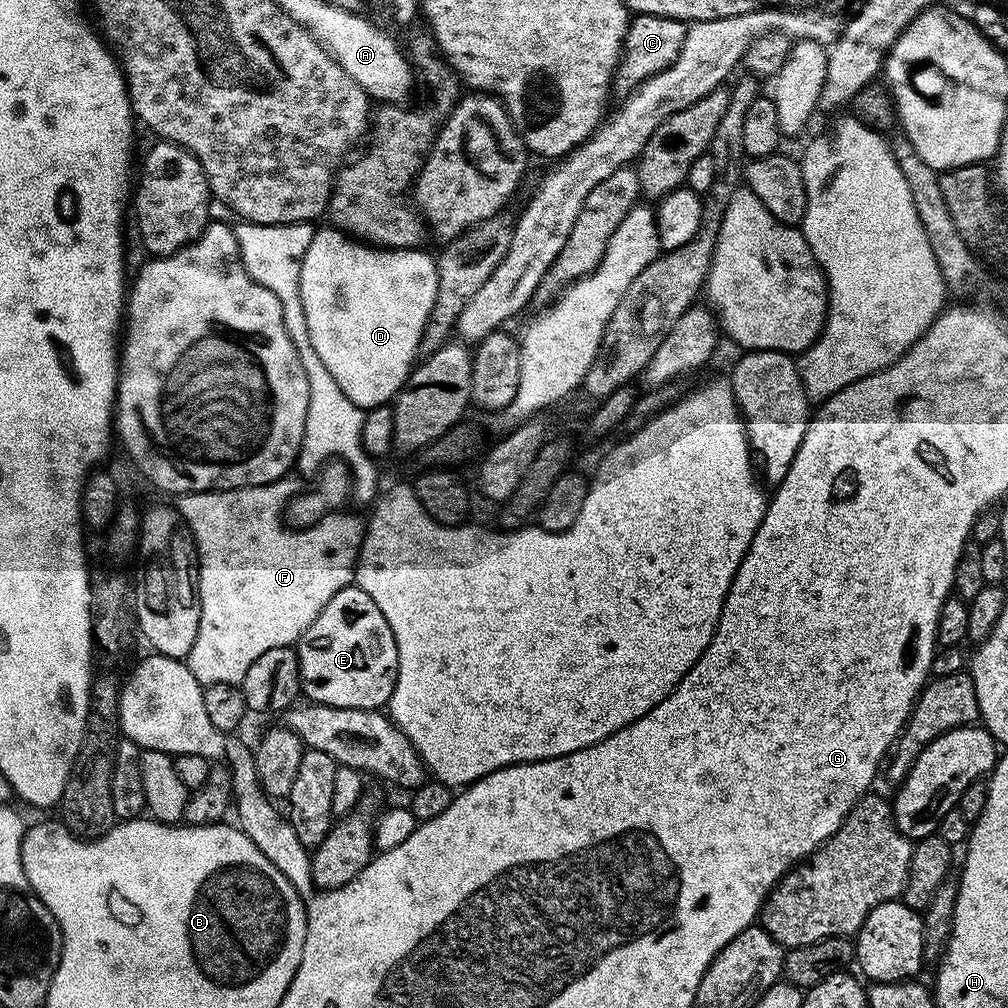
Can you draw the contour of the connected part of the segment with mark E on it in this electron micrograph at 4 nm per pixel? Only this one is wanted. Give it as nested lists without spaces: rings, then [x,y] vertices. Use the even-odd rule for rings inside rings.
[[[355,583],[347,584],[342,590],[338,590],[338,594],[334,594],[334,598],[330,598],[330,602],[326,602],[326,606],[316,615],[312,625],[296,641],[294,649],[300,670],[300,687],[303,695],[308,695],[307,699],[311,703],[325,704],[335,708],[374,708],[380,710],[387,705],[392,696],[392,691],[396,685],[396,671],[398,670],[398,646],[394,642],[394,634],[390,630],[382,610],[378,610],[378,606],[374,606],[374,598],[370,598],[370,594],[366,594],[366,590],[357,588]]]

